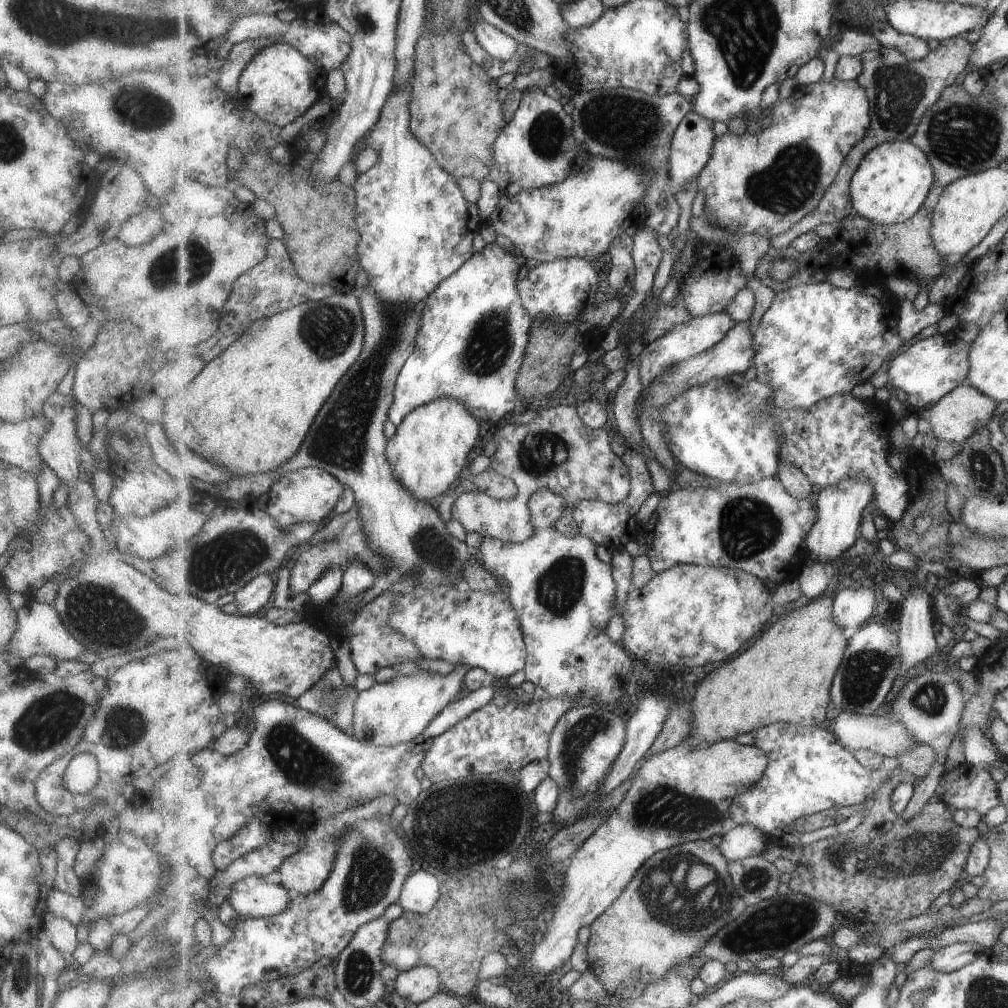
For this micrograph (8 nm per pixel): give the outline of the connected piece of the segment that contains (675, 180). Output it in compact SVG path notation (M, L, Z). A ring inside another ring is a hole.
M695 110L689 112L679 123L678 129L674 132L672 152L670 153L670 178L673 190L683 188L693 178L699 178L703 169L711 160L718 138L713 126L715 126L715 121L703 117Z

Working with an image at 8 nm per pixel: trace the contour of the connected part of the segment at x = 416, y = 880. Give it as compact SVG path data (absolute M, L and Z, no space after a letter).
M417 867L405 881L399 904L407 912L415 914L429 914L441 896L442 885L433 874L425 871L425 868Z

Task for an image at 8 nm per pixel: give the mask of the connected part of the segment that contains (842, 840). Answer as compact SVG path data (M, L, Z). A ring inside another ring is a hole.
M900 766L889 772L888 779L878 788L873 798L859 806L859 812L866 813L864 821L851 832L841 833L827 839L805 845L802 855L791 874L789 888L832 906L836 912L857 916L859 920L871 923L891 921L898 923L925 914L925 908L941 896L945 890L953 890L965 878L965 865L972 846L981 836L982 828L965 828L954 819L953 810L945 801L934 799L915 818L910 821L892 810L892 793L903 780L913 780L909 771Z

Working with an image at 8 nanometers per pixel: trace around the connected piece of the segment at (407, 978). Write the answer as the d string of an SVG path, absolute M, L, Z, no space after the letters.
M415 967L401 971L394 988L410 1005L420 1005L431 1000L442 987L440 972L435 967Z

